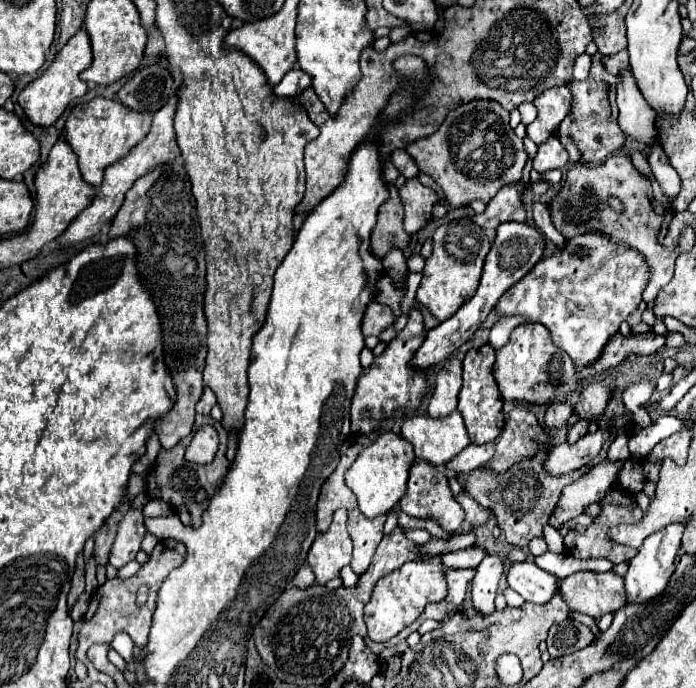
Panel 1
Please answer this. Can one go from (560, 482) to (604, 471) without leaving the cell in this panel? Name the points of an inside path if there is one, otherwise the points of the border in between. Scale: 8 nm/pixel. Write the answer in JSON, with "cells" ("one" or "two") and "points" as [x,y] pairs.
{"cells":"two","points":[[549,523],[549,518],[553,515],[565,486],[572,484],[583,474],[589,472],[593,466],[597,466],[599,462],[607,459]]}

